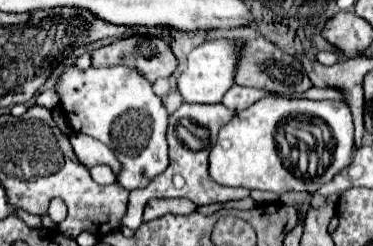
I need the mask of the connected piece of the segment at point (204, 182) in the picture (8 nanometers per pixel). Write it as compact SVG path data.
M183 103L173 115L169 115L169 131L167 131L167 143L169 143L169 167L157 175L147 187L143 189L135 189L129 195L129 207L127 213L123 215L123 227L129 229L137 229L143 219L143 207L147 205L149 199L153 197L187 197L197 205L209 205L215 201L231 201L231 199L241 199L249 195L249 189L233 189L233 187L223 187L219 183L215 183L207 171L209 163L207 157L211 153L211 149L217 143L217 133L219 129L229 123L233 117L233 113L217 103L217 105L199 105L199 103Z

